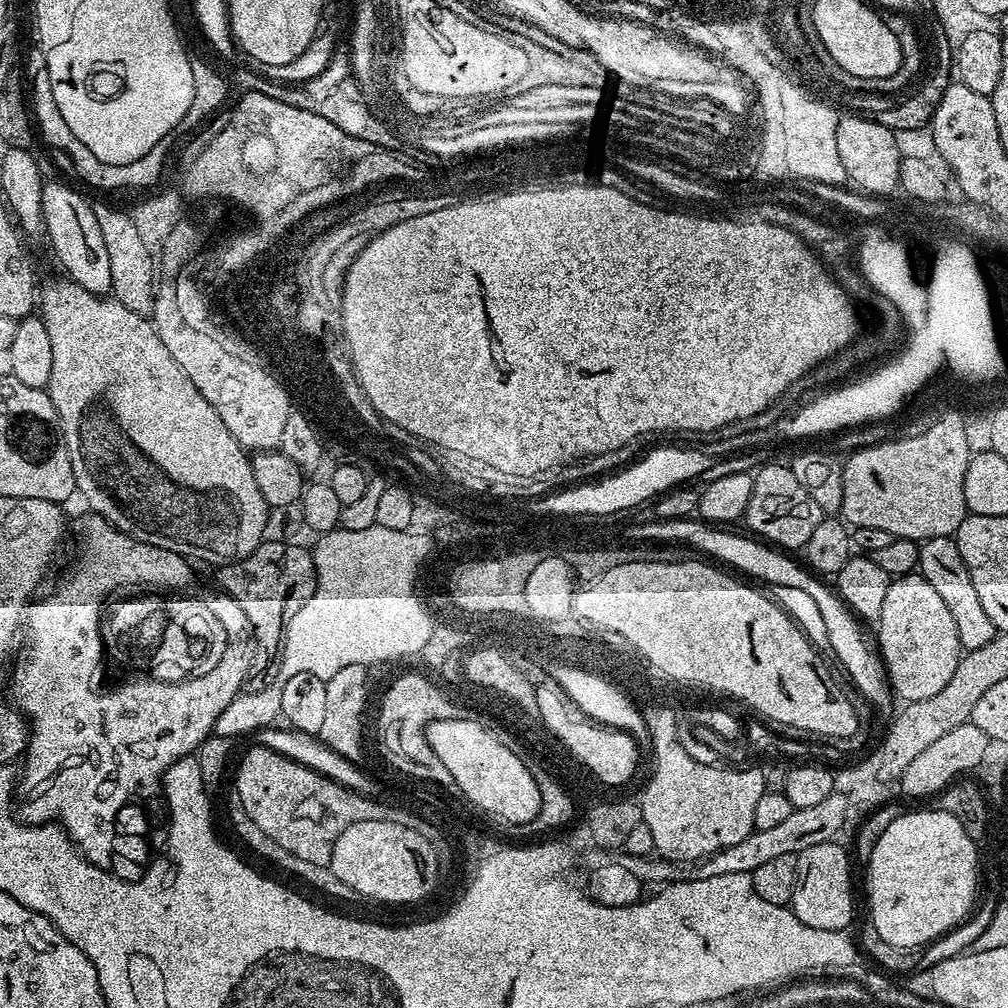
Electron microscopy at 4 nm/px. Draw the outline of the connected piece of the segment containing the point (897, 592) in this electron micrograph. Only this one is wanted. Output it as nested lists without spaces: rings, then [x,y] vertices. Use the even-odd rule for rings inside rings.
[[[909,574],[893,579],[890,590],[886,590],[886,603],[882,606],[878,627],[878,652],[886,669],[886,679],[891,691],[899,699],[901,696],[901,701],[931,698],[933,694],[938,694],[938,690],[942,690],[942,686],[946,686],[946,682],[950,682],[954,670],[958,670],[962,649],[958,642],[958,630],[954,627],[954,618],[950,614],[950,609],[942,602],[942,597],[934,591],[934,586],[930,586],[930,582],[926,582],[923,576]]]

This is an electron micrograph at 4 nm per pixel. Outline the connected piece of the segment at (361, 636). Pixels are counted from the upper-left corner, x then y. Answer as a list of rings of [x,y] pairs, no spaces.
[[[377,527],[357,532],[337,530],[321,535],[319,543],[314,548],[316,592],[304,603],[302,610],[298,610],[298,614],[294,614],[294,618],[290,618],[290,622],[284,627],[284,642],[278,656],[279,679],[286,681],[294,678],[294,674],[314,674],[314,678],[327,682],[334,674],[338,674],[338,670],[342,670],[342,666],[354,666],[355,664],[373,666],[372,664],[380,664],[383,660],[403,661],[406,653],[412,652],[413,646],[423,644],[423,639],[426,638],[425,624],[422,614],[419,613],[419,605],[416,604],[417,599],[412,597],[412,571],[413,565],[420,561],[420,551],[425,547],[424,540],[412,540],[407,532]]]

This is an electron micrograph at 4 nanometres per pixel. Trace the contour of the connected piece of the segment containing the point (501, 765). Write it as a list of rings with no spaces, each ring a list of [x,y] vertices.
[[[434,721],[427,727],[427,737],[434,754],[442,760],[455,780],[460,780],[464,791],[468,796],[476,800],[478,804],[484,805],[484,809],[501,814],[502,818],[529,823],[539,812],[539,790],[538,783],[534,782],[526,766],[521,759],[502,746],[498,739],[494,738],[490,731],[479,725],[478,722],[468,721]]]

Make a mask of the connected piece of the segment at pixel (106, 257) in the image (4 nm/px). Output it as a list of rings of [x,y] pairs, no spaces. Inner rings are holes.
[[[49,179],[42,190],[42,218],[44,219],[44,232],[52,243],[52,250],[60,259],[60,264],[65,268],[67,279],[73,280],[78,286],[90,290],[94,295],[103,297],[111,293],[110,282],[110,250],[106,250],[106,242],[102,238],[102,226],[98,226],[96,209],[93,201],[88,201],[80,192],[75,192],[68,184],[59,184],[58,181]]]

